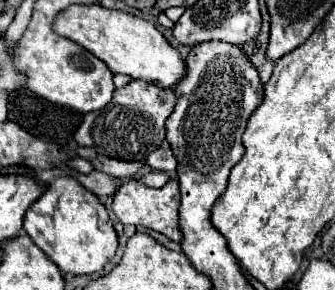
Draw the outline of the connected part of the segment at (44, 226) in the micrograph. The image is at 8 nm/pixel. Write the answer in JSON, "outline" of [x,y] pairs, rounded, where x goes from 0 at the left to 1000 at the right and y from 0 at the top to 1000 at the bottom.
{"outline":[[[164,614],[140,634],[134,662],[87,710],[69,752],[69,793],[116,848],[182,938],[278,945],[296,938],[349,862],[349,807],[325,759],[319,717],[242,641],[224,614]]]}

